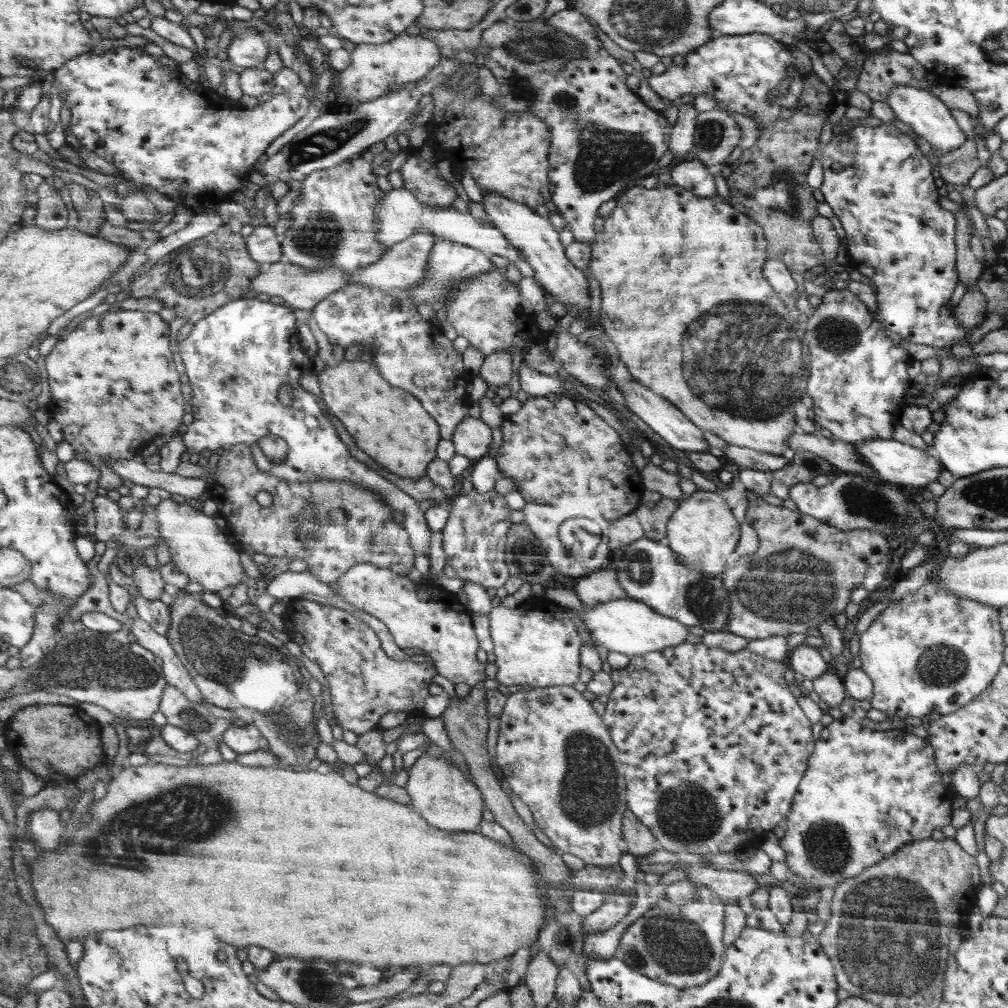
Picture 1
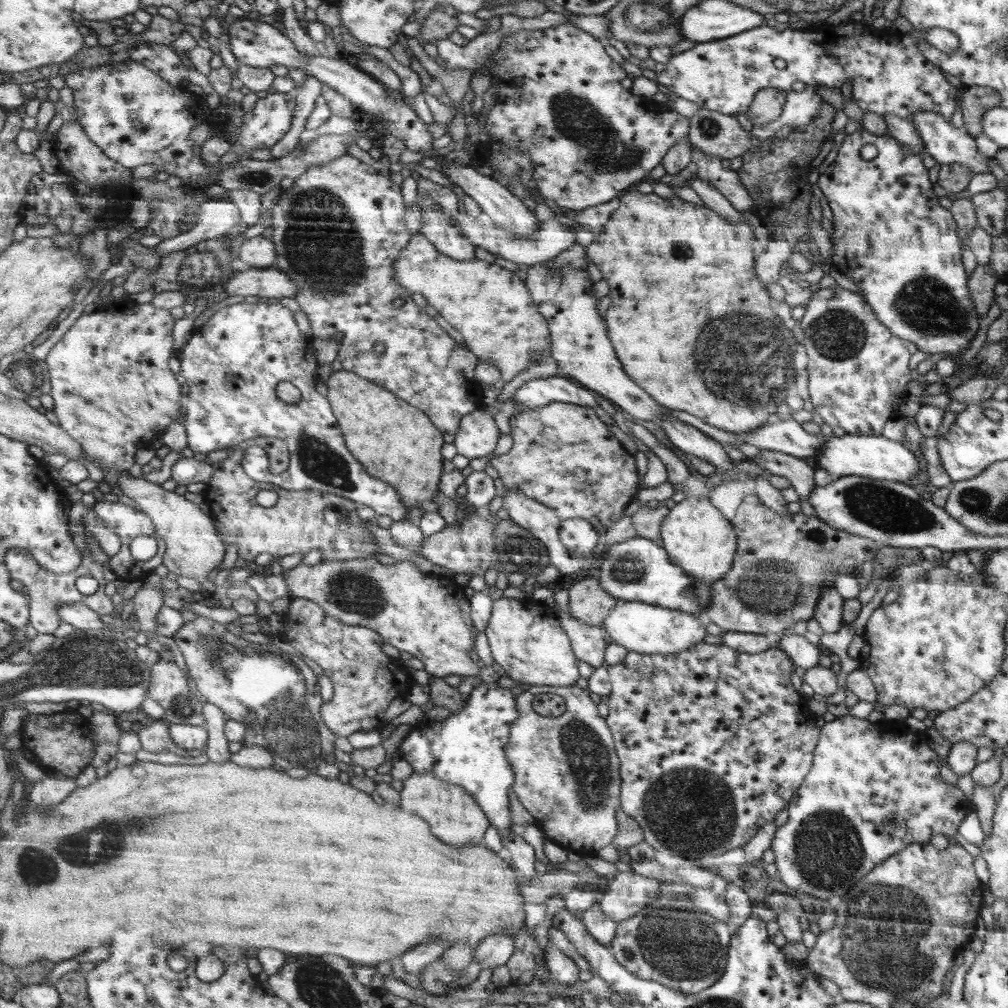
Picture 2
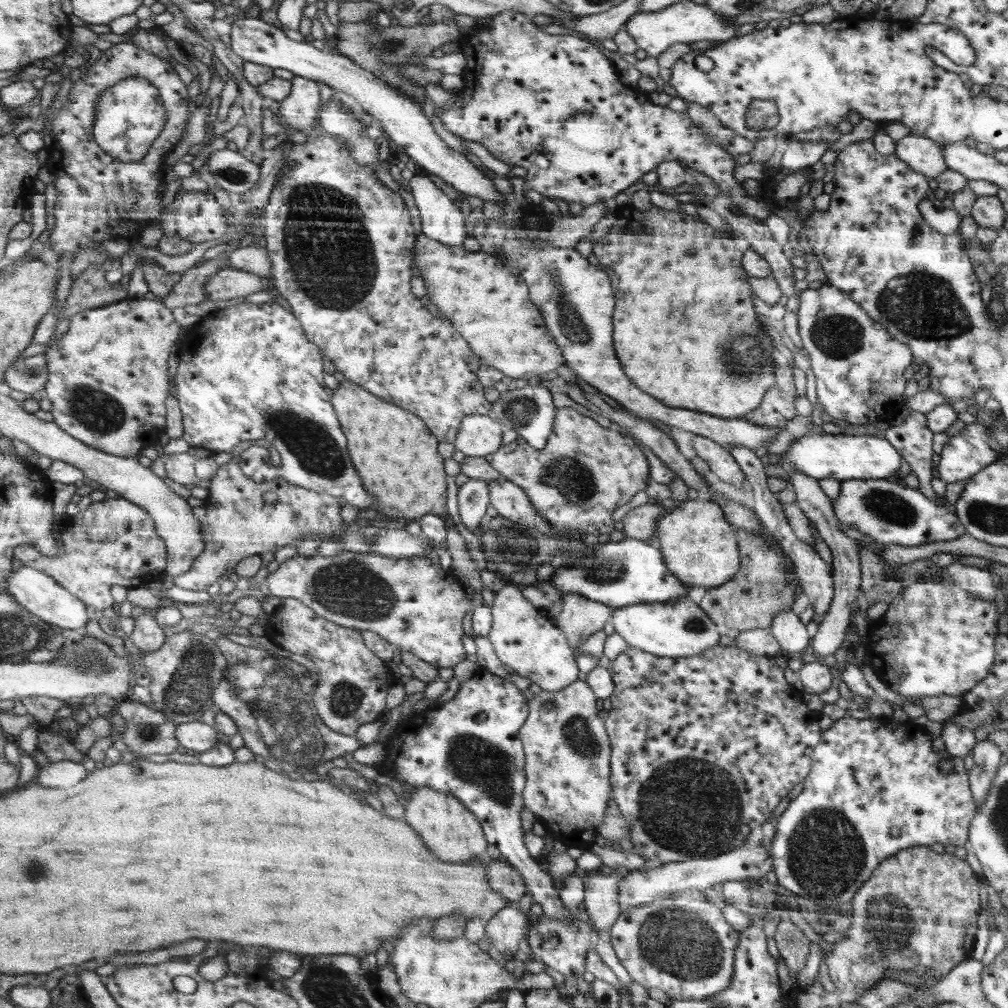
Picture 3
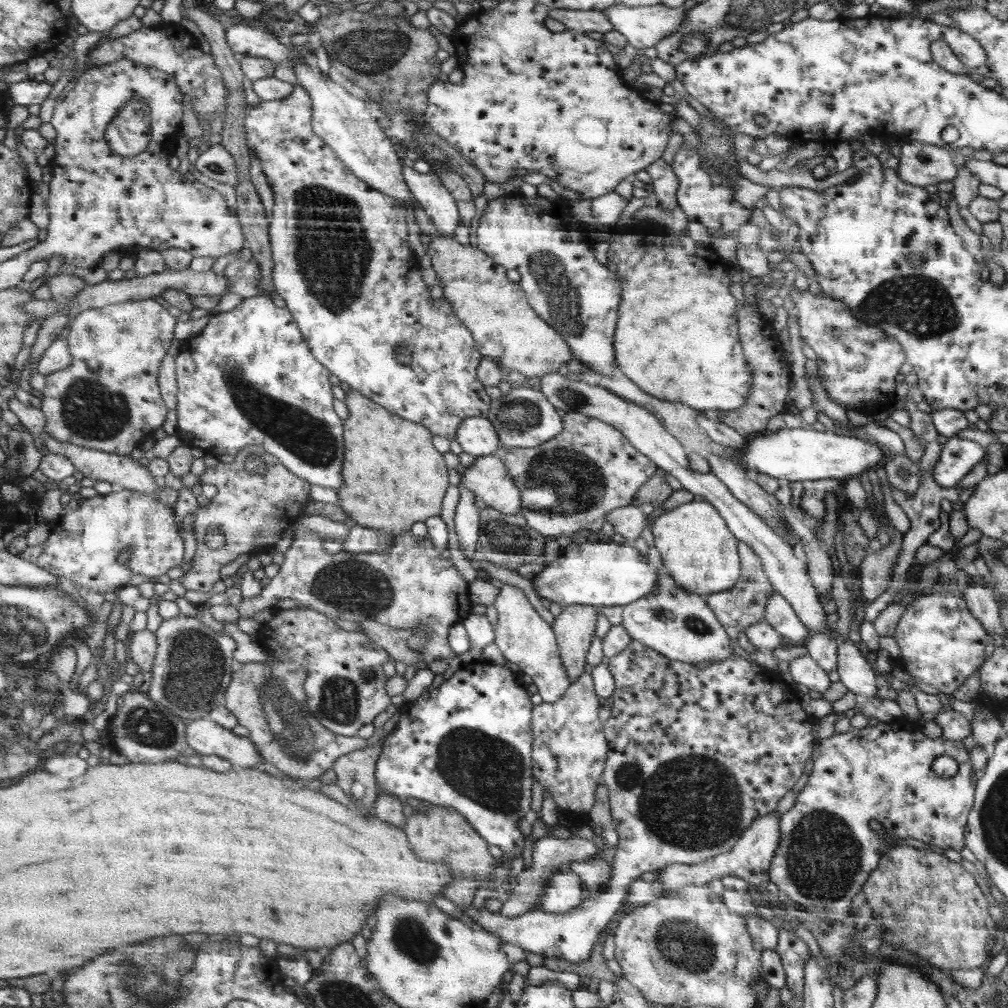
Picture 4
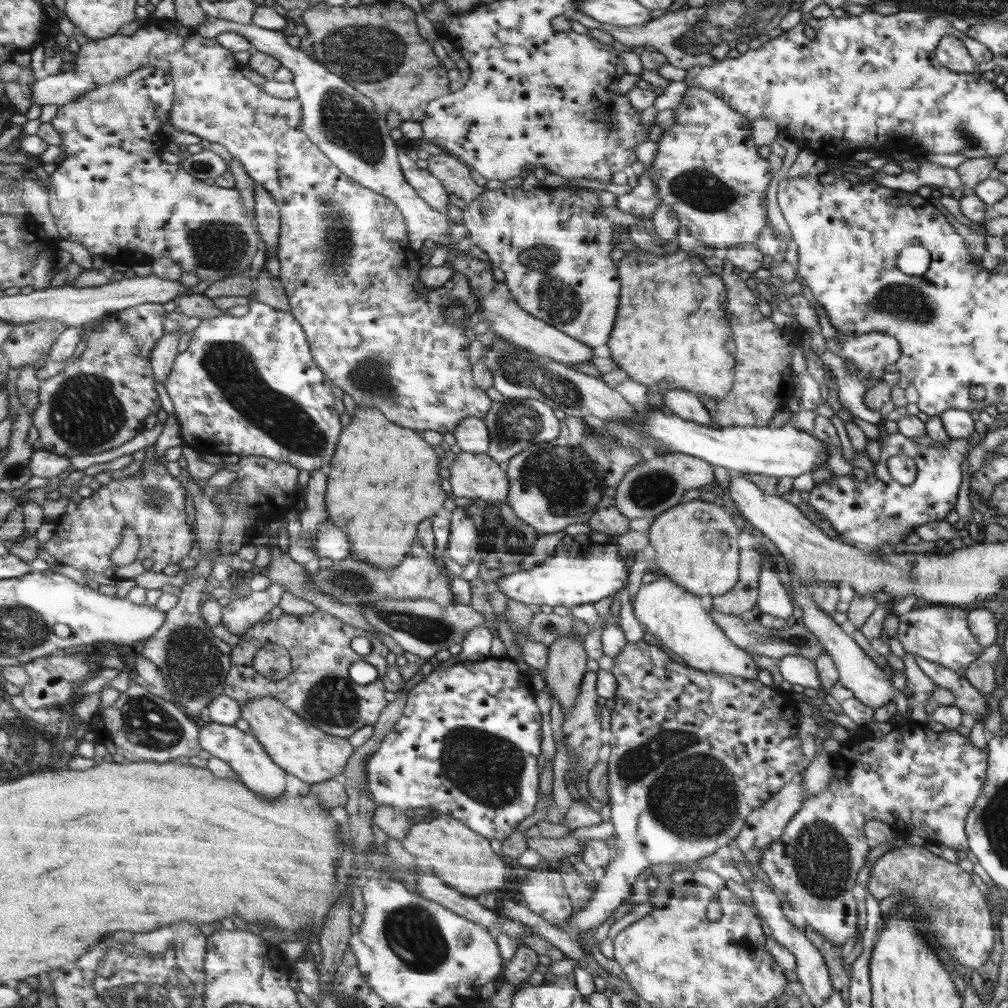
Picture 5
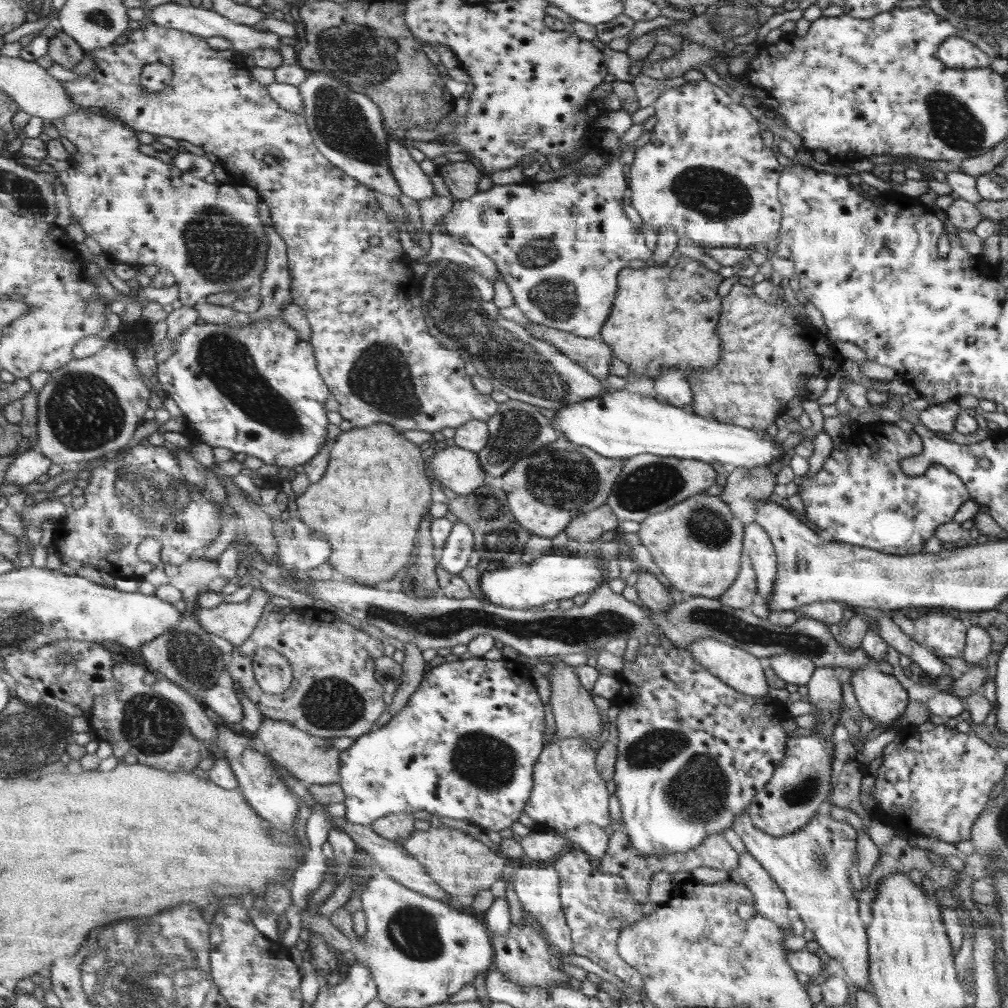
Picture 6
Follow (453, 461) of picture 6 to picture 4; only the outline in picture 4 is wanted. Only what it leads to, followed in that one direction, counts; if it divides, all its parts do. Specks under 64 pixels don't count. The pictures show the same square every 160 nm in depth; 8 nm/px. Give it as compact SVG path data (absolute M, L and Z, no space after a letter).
M498 450L493 453L476 457L474 463L466 468L461 474L461 484L471 490L476 496L484 500L487 507L501 510L506 514L516 514L521 512L521 490L514 484L513 478L509 475L509 470L497 455Z

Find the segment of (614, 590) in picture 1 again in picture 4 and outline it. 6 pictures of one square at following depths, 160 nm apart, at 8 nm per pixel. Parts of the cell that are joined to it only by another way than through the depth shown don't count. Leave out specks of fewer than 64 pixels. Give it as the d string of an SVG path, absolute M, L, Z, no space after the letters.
M573 605L562 609L554 622L554 634L570 680L576 681L585 674L586 656L593 644L600 607Z

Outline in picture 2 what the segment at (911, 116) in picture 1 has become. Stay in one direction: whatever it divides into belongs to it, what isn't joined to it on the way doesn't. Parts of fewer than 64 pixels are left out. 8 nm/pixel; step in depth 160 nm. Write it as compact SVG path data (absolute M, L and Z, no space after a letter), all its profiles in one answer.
M921 110L913 116L913 120L910 122L913 124L916 132L918 132L923 145L925 145L925 152L941 166L953 164L968 166L972 169L974 175L990 172L988 167L989 158L978 153L975 138L969 135L963 128L955 128L952 122L948 123L941 114L931 110Z

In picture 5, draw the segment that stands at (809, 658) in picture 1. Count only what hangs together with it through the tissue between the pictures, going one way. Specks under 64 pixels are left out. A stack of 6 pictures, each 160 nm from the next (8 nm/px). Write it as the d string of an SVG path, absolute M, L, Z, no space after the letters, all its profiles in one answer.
M763 558L761 566L760 597L757 606L760 615L772 614L772 616L782 618L788 625L795 623L793 620L793 602L791 602L784 586L780 583L778 574L771 569L766 558Z

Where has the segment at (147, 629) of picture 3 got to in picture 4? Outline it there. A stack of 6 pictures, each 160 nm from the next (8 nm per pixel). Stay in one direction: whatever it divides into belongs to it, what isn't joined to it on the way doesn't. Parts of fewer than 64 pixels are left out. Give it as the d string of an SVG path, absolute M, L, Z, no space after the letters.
M152 630L132 634L128 641L129 659L135 661L142 672L152 672L159 646L158 635Z

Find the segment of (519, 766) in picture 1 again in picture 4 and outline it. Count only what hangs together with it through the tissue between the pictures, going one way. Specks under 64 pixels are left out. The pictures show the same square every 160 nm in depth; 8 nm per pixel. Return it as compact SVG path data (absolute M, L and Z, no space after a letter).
M582 674L556 702L534 705L533 760L534 774L545 791L554 797L557 808L568 816L571 826L592 824L589 810L595 803L595 790L602 783L604 760L608 760L609 742L604 738L602 722L598 720L598 696L593 676Z

